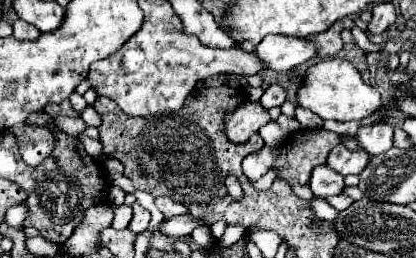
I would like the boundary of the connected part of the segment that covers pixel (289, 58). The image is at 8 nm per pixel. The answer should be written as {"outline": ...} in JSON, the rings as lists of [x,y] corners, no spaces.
{"outline":[[[270,34],[258,44],[256,54],[270,70],[286,72],[314,58],[316,46],[304,38],[288,38],[280,34]]]}

